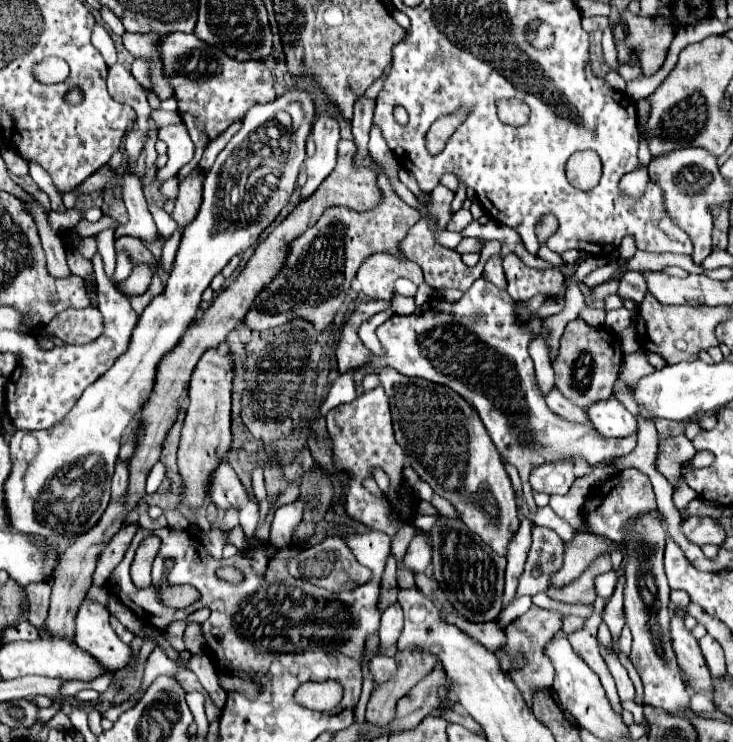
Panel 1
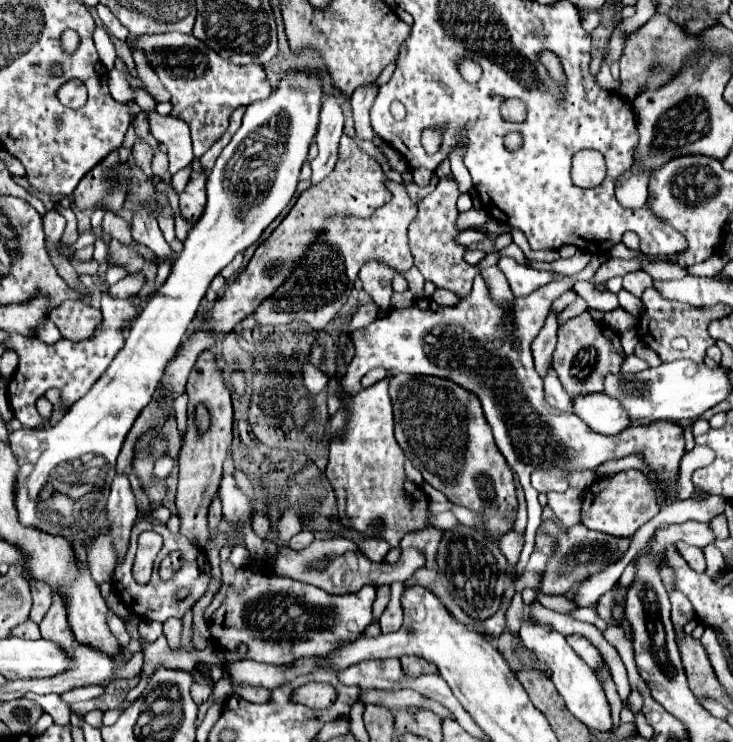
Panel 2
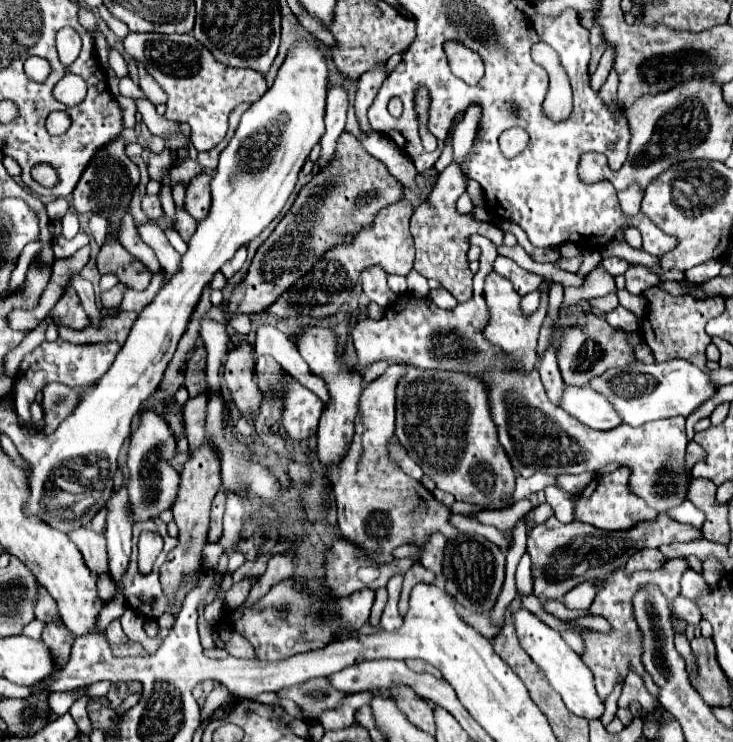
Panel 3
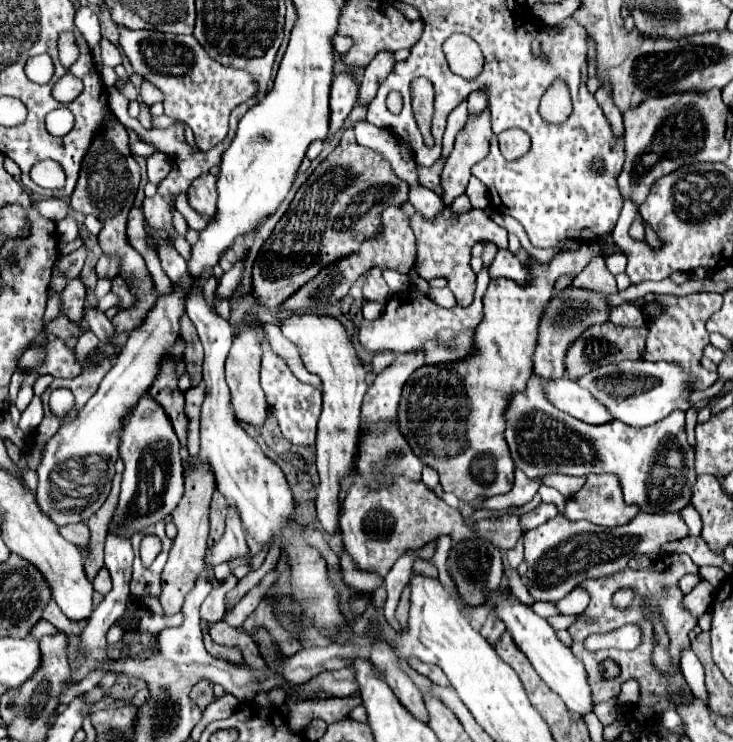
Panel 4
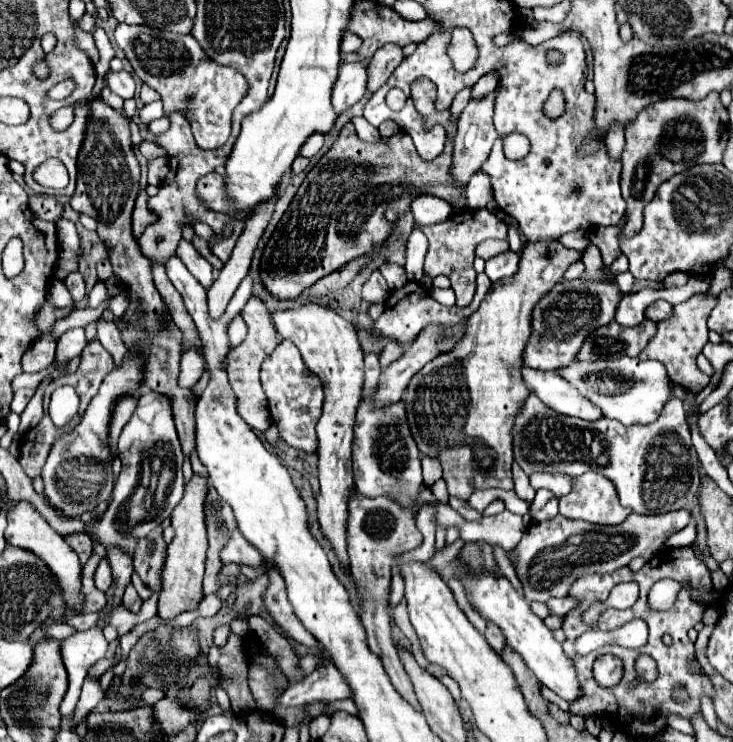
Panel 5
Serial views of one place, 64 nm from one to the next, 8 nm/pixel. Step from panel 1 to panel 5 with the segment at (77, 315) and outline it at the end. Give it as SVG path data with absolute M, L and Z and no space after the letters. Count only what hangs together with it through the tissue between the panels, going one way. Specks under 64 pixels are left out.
M72 272L72 274L70 274L66 280L64 280L64 284L68 286L68 290L70 290L70 294L72 294L74 304L76 304L76 302L80 302L80 300L86 296L84 280L82 280L82 276L80 276L78 272Z

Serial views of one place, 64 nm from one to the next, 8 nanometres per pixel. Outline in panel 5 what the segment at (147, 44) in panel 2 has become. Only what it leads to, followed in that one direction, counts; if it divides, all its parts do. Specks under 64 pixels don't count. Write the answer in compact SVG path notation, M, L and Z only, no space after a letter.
M120 24L116 28L116 44L124 50L136 76L152 86L164 102L164 112L184 112L194 140L200 148L212 150L222 146L230 136L230 116L242 96L248 92L248 82L234 68L220 66L208 58L194 36L154 30L148 26Z

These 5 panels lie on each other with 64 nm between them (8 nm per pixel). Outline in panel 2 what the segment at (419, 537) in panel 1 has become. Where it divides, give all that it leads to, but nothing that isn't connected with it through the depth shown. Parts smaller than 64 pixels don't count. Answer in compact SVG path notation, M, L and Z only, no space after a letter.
M406 548L402 550L400 554L400 560L390 566L390 564L380 564L380 568L388 568L388 572L384 572L384 582L386 584L392 584L392 582L406 582L416 570L424 568L426 566L426 556L420 548Z

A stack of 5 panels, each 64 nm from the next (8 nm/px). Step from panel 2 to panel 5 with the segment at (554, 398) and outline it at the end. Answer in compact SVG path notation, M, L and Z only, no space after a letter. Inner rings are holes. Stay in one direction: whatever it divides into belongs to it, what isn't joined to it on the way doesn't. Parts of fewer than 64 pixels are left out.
M560 282L556 284L534 308L532 314L532 336L528 340L524 352L524 364L528 368L540 368L542 372L558 372L566 368L576 352L580 350L582 342L590 332L600 326L606 326L614 320L616 306L622 294L614 282ZM574 306L574 308L564 308Z

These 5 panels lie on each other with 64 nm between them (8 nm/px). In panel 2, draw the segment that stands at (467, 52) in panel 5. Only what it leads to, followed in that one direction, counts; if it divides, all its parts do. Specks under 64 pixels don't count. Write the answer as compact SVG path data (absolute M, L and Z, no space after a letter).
M462 58L458 63L459 72L462 72L462 76L468 80L468 82L476 82L478 76L480 76L480 66L474 62L470 62L469 58Z

